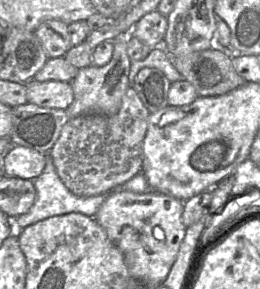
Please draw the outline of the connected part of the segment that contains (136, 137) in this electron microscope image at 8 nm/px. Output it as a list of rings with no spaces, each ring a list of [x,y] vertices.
[[[130,86],[115,115],[91,113],[69,118],[48,153],[65,186],[77,196],[89,197],[119,186],[141,172],[149,115],[150,111]]]

